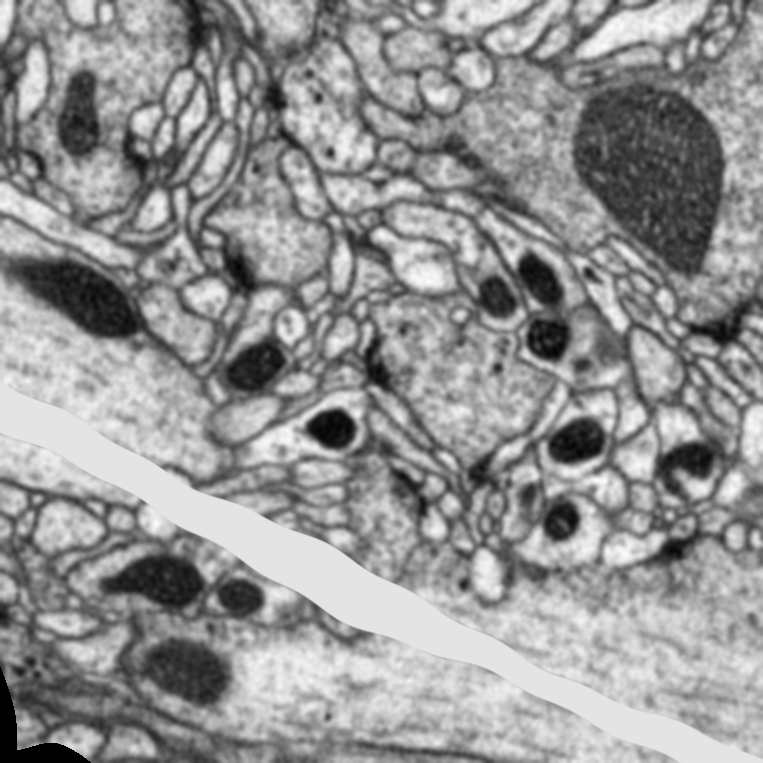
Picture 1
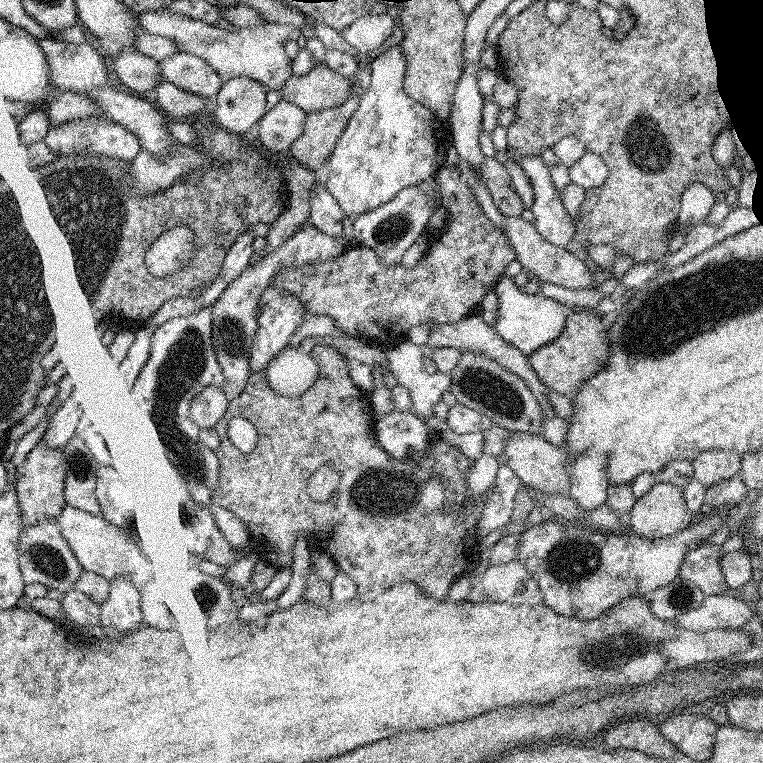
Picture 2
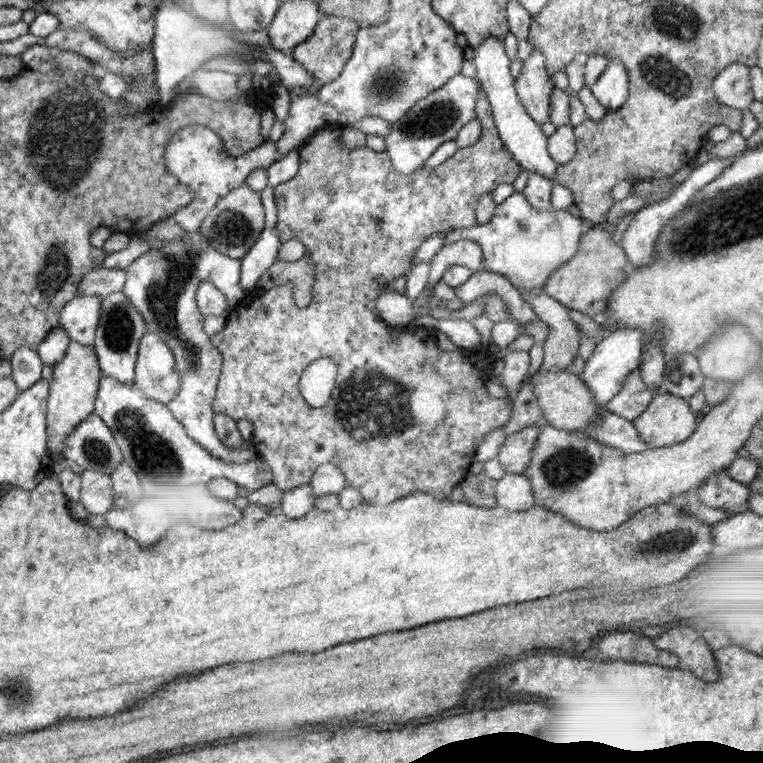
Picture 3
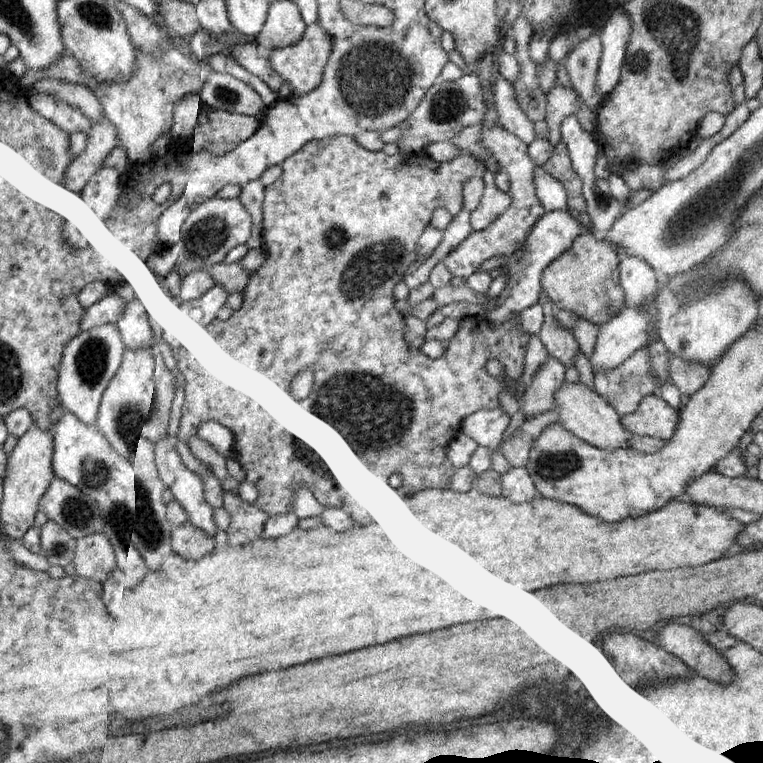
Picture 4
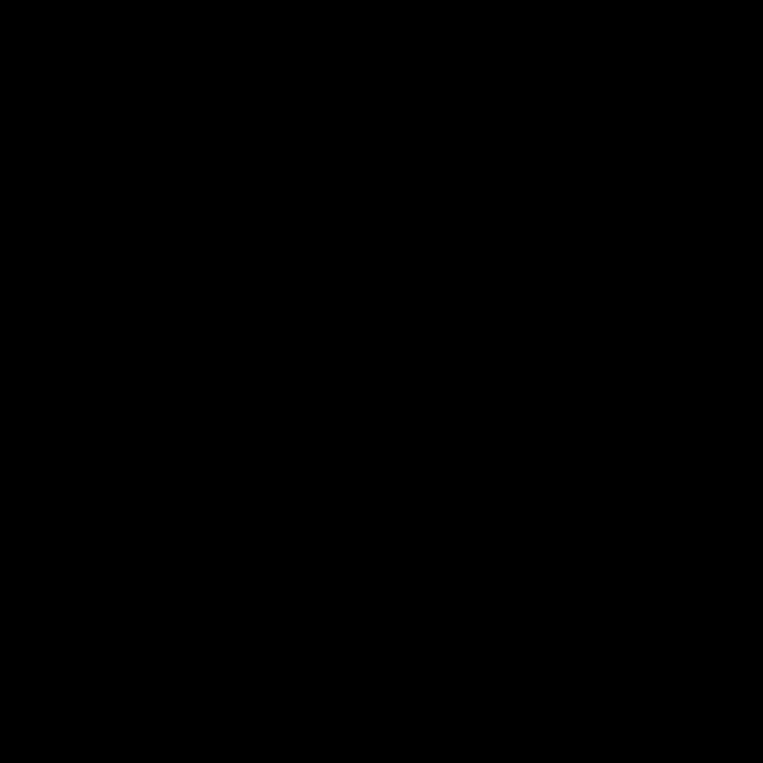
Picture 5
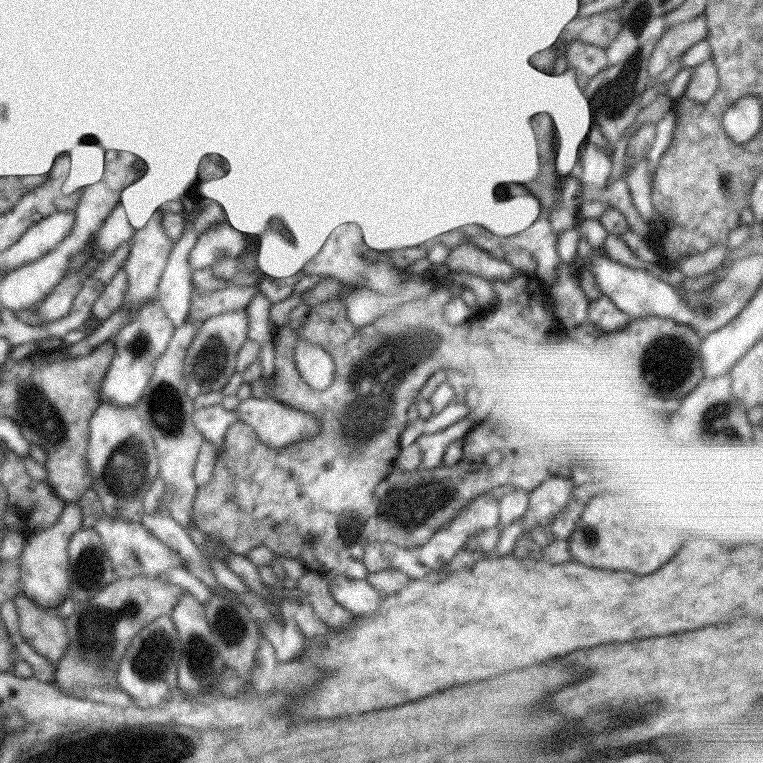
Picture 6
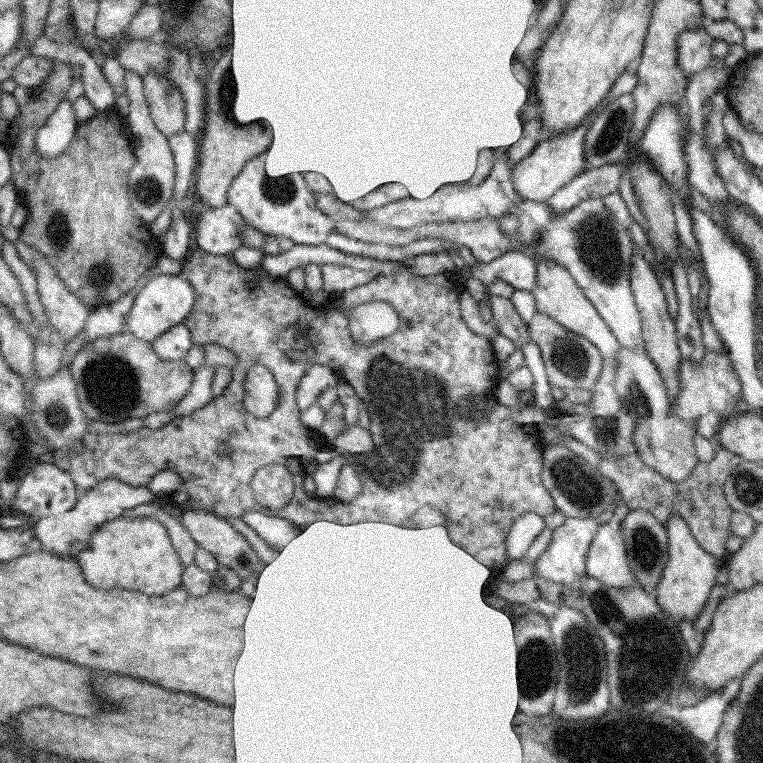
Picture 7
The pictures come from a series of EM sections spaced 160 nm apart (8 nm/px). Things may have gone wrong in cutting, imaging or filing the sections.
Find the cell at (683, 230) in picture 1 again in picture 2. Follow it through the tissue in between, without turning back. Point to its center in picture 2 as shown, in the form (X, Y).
(14, 312)

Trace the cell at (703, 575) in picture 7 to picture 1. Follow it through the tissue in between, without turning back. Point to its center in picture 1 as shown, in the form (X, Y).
(658, 374)

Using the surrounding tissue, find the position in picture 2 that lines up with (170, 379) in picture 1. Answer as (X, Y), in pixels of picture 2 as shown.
(574, 403)

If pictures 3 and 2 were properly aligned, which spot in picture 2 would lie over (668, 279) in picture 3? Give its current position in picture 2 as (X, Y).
(655, 363)

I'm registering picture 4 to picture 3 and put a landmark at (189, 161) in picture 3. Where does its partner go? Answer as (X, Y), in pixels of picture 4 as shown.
(175, 192)

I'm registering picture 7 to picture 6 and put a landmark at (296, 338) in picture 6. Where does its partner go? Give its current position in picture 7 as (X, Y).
(474, 318)

